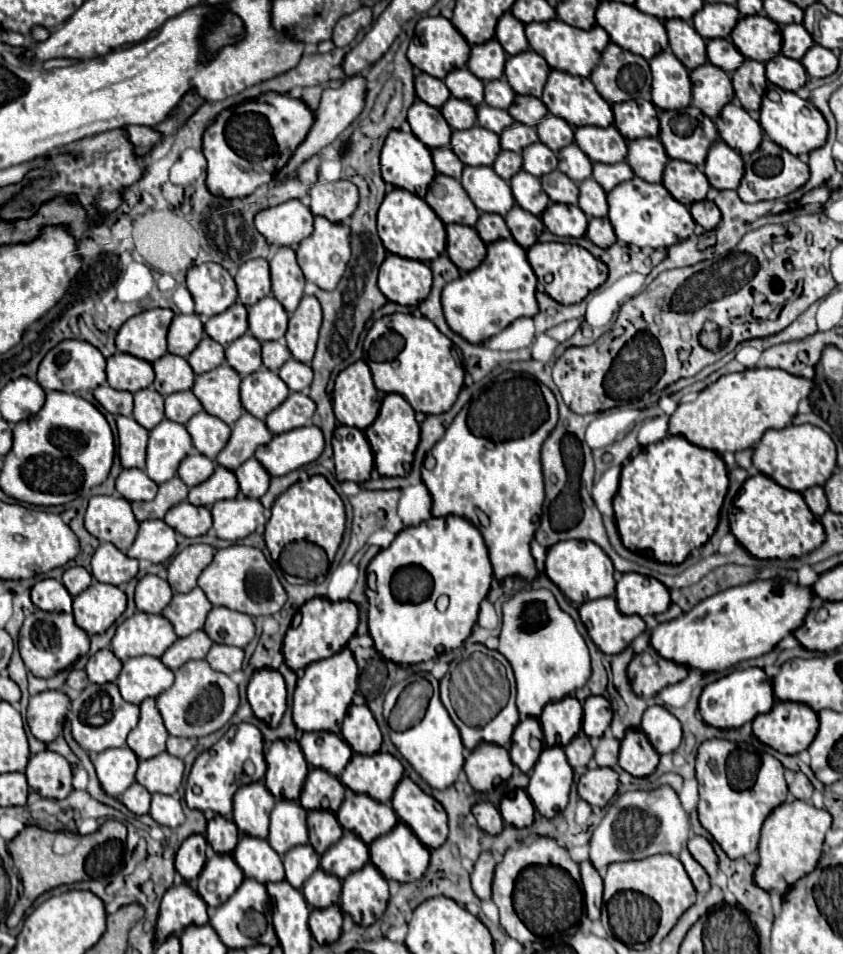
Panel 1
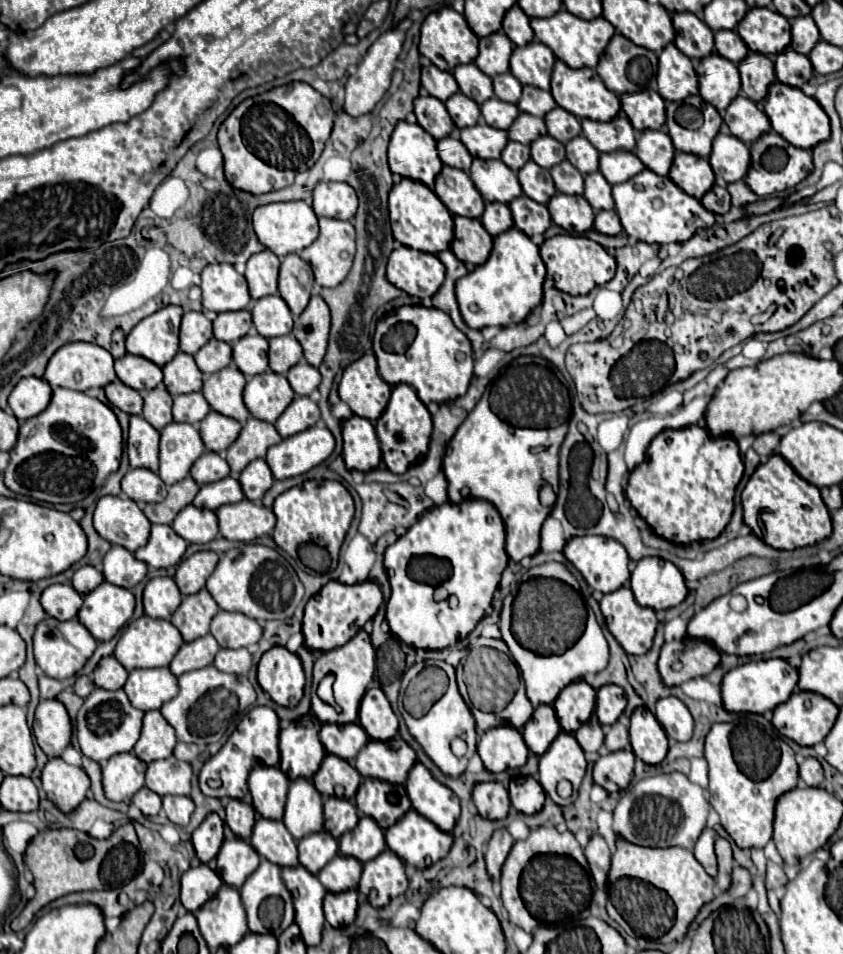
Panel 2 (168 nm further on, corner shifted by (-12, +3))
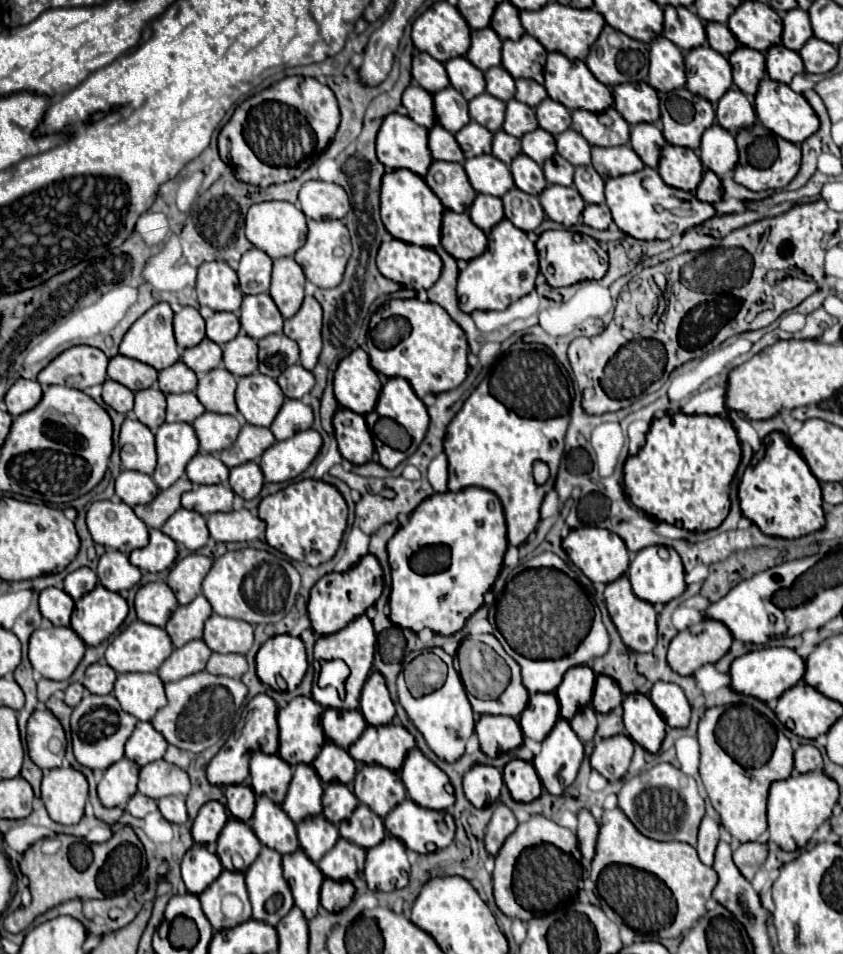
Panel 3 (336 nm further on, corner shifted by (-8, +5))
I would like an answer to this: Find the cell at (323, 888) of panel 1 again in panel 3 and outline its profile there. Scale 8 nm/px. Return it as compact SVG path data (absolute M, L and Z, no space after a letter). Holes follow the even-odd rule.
M338 838L336 846L330 852L326 852L324 858L318 862L318 868L324 872L326 878L354 880L364 872L364 858L366 858L364 848L344 838Z

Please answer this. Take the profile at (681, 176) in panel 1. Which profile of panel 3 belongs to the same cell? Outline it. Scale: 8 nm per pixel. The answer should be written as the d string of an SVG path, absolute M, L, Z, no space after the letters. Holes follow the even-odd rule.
M666 144L660 150L658 174L668 186L694 192L702 180L702 164L694 150Z

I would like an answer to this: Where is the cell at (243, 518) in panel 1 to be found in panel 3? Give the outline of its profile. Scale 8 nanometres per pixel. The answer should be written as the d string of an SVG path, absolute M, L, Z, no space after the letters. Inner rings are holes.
M246 508L232 512L216 512L206 516L210 536L216 542L248 542L260 538L266 524L252 516Z

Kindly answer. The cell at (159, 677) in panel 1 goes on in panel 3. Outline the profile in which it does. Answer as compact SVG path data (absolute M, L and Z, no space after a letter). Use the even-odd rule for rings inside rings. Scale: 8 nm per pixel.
M118 674L114 696L124 712L142 722L152 720L152 716L168 702L158 674Z

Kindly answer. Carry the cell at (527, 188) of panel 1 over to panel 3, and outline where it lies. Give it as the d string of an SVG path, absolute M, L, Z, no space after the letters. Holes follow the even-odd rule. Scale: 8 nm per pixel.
M518 154L512 160L510 172L514 176L516 188L520 188L522 192L528 192L528 194L538 196L546 188L542 166L536 164L532 158L528 158L526 154Z

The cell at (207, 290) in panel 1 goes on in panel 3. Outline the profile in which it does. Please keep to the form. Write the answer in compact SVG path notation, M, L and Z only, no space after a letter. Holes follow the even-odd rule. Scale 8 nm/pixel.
M204 262L198 268L196 292L200 306L216 312L240 310L242 292L238 288L238 276L226 262Z

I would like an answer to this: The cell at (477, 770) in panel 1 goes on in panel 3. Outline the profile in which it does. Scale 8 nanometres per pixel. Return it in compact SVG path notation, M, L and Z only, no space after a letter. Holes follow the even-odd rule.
M480 716L476 722L476 734L482 752L492 758L522 744L520 724L512 716Z

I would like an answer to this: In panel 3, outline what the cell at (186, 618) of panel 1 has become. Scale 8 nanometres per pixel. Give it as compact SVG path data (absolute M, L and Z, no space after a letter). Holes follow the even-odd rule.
M204 596L194 598L186 606L178 606L166 624L166 632L174 646L184 646L190 640L202 638L204 622L212 616L212 606Z

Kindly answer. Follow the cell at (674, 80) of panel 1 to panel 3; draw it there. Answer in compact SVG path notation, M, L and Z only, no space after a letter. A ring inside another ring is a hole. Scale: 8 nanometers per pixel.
M656 36L650 42L650 86L658 92L668 92L682 88L686 84L684 76L684 56L676 44Z

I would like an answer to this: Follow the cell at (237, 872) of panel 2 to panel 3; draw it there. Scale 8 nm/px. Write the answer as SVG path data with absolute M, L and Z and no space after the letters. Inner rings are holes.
M230 818L226 822L226 826L222 828L220 838L216 842L216 854L220 856L222 866L228 870L234 868L232 866L234 852L238 852L244 858L244 866L248 868L256 860L260 848L262 848L262 844L256 838L256 834L252 832L252 828L236 818Z

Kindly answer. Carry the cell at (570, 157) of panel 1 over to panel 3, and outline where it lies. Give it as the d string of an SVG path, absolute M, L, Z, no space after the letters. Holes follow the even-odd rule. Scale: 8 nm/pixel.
M568 128L560 136L556 136L556 148L562 158L566 158L572 166L590 164L590 144L576 130Z

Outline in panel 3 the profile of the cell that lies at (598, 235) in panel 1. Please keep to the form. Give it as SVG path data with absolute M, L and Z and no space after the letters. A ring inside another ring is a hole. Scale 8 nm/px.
M588 204L582 212L582 220L586 226L606 230L612 224L612 214L606 204Z

